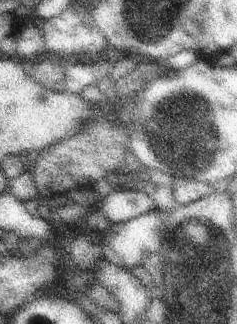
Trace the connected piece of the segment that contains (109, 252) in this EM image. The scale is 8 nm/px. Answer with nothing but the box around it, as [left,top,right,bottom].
[101,211,163,269]

